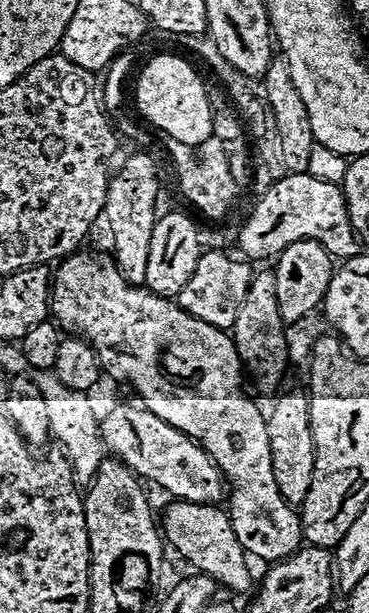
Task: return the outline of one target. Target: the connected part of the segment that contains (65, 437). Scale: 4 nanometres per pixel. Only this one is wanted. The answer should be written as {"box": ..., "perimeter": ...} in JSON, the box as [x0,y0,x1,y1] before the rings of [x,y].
{"box":[30,370,105,482],"perimeter":[[[35,370],[30,373],[31,380],[41,392],[49,413],[50,435],[59,439],[58,447],[62,449],[75,472],[76,481],[90,482],[94,480],[105,459],[105,447],[100,432],[100,413],[95,413],[91,405],[91,396],[86,392],[70,389],[59,381],[54,371]]]}

